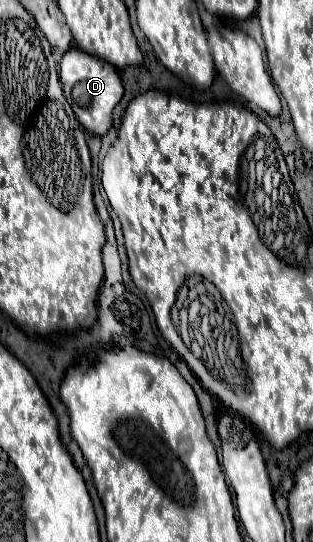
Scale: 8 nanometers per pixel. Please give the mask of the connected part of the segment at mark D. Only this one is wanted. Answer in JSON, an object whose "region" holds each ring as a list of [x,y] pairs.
{"region":[[[72,49],[72,51],[64,53],[58,73],[60,73],[60,83],[64,89],[64,95],[66,95],[68,103],[72,105],[74,115],[80,121],[80,125],[88,133],[102,137],[112,127],[112,111],[124,95],[124,87],[122,87],[122,81],[116,73],[116,69],[110,63],[96,59],[94,55],[88,55],[80,49]]]}

